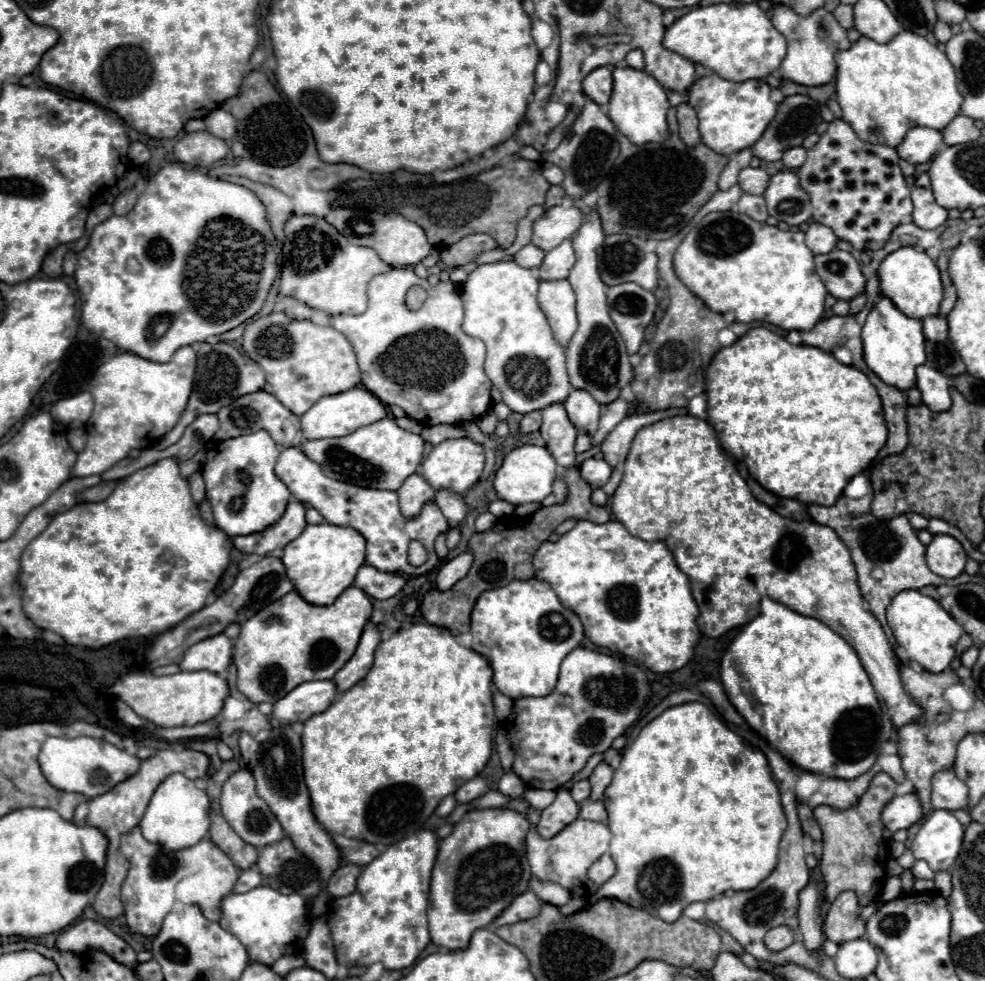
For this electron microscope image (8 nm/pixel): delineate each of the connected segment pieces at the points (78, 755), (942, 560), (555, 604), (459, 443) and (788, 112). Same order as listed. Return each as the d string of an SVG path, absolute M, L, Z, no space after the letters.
M48 737L40 749L38 763L48 783L56 789L66 793L80 793L88 799L94 799L112 789L116 783L132 777L140 765L140 759L114 747L112 743L106 743L104 739Z
M934 535L926 547L926 563L932 573L952 579L964 571L966 551L952 535Z
M538 579L512 581L504 589L482 593L472 611L472 649L488 657L494 671L494 687L510 697L546 697L554 691L562 659L582 639L580 619L562 607L548 583Z
M446 439L432 449L432 453L422 463L422 477L432 485L434 491L450 489L454 493L464 493L474 487L484 469L484 447L470 439Z
M806 95L786 97L764 135L750 149L762 161L778 161L786 149L802 145L804 137L814 133L820 121L816 101Z

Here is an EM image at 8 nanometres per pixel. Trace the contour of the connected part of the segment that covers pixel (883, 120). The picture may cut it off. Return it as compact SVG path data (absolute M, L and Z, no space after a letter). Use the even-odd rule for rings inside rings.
M902 31L888 43L876 43L868 37L860 37L850 49L836 53L836 65L836 101L840 103L844 121L852 125L862 141L898 147L906 131L912 127L930 127L942 131L960 113L962 95L956 87L952 63L948 61L946 53L916 33Z

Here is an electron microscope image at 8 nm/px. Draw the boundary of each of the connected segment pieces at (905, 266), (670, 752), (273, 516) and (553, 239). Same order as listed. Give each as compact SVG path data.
M900 247L898 251L890 253L882 261L882 265L878 269L878 279L880 279L882 295L888 297L906 317L922 321L922 319L938 313L944 291L942 291L942 281L940 281L938 267L926 255L926 251L916 249L916 247Z
M684 703L684 705L676 705L676 707L666 709L662 715L652 719L640 731L640 735L634 739L634 743L630 747L624 747L620 767L616 769L612 783L606 789L604 805L606 805L606 811L608 811L608 829L612 833L610 857L616 863L616 875L612 879L608 879L598 889L598 897L620 899L620 901L624 901L624 903L628 903L632 907L646 909L648 913L652 913L652 915L656 915L656 917L660 917L664 921L676 921L680 917L680 913L684 911L684 907L694 903L694 901L714 899L714 897L722 895L728 889L744 891L744 889L754 889L756 885L760 885L760 881L764 881L776 867L778 843L780 843L780 837L782 837L782 833L786 829L786 817L784 817L784 811L782 811L778 787L776 787L776 783L772 779L772 771L770 771L768 761L766 761L766 755L762 751L758 751L758 749L748 747L742 741L742 737L738 737L734 731L730 731L714 715L714 711L708 709L702 703Z
M262 429L250 435L240 435L216 443L202 467L206 483L206 499L212 507L216 525L230 537L252 535L278 523L290 501L288 487L276 477L274 465L278 459L278 447L272 437Z
M556 205L544 211L540 219L534 221L532 243L544 251L554 249L564 239L570 239L572 233L580 227L582 213L574 205Z

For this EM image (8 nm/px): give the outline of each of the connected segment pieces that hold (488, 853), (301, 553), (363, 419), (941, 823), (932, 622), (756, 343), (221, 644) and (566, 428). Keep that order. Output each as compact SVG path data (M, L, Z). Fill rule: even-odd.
M474 809L466 813L446 839L438 843L438 857L432 869L428 923L432 943L444 951L464 951L476 929L488 927L512 901L530 887L530 865L526 859L526 835L530 821L514 809Z
M330 523L306 525L302 535L284 547L282 555L294 589L312 605L332 605L354 583L364 559L366 539L352 527L338 527Z
M362 385L338 393L338 395L328 395L322 397L318 403L314 403L304 415L302 415L302 433L304 439L330 439L330 437L344 437L352 431L356 431L358 427L370 425L372 421L380 421L386 419L388 411L384 407L384 403L370 393L368 389L364 389Z
M944 809L932 811L918 827L910 851L916 859L924 859L934 871L946 871L956 861L962 847L964 827Z
M902 591L888 605L886 617L898 647L904 649L910 661L920 663L920 667L930 673L942 673L950 667L950 661L956 655L956 643L964 629L954 621L950 613L942 609L938 601L922 595L920 591Z
M756 327L750 329L746 335L742 335L736 343L732 343L730 347L722 347L710 361L710 365L706 367L706 397L708 397L708 419L712 421L718 439L724 447L726 453L734 455L738 461L742 461L750 475L770 493L778 495L778 497L790 497L790 499L798 499L806 505L834 505L836 499L842 495L846 483L860 471L864 471L872 459L878 455L878 451L884 447L886 437L888 437L888 429L884 423L884 413L882 413L882 405L880 405L880 397L876 393L876 389L872 387L872 383L868 381L868 377L854 369L852 365L844 365L840 361L836 361L830 353L818 349L818 347L808 347L808 345L790 345L784 337L772 333L766 327Z
M218 633L188 647L180 661L180 669L182 671L206 669L224 675L230 661L232 661L232 641L224 633Z
M552 403L546 409L542 409L542 427L540 433L546 441L548 451L562 467L574 467L576 453L574 453L574 441L578 435L578 427L570 421L566 409L562 403Z

